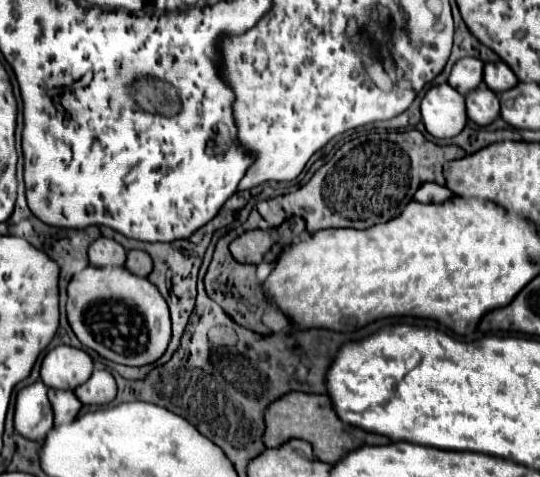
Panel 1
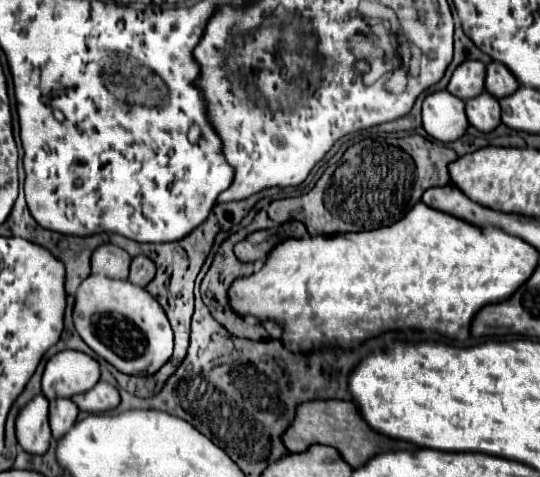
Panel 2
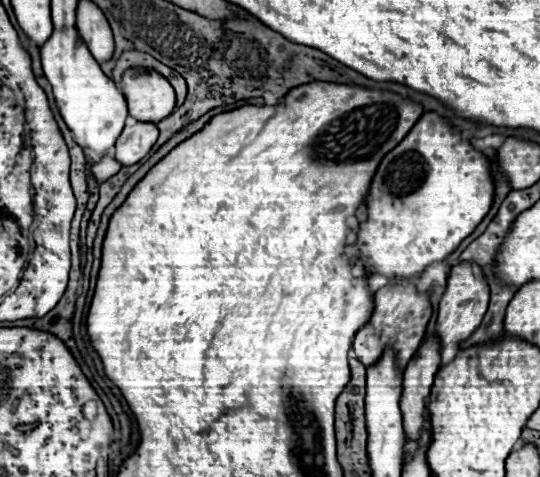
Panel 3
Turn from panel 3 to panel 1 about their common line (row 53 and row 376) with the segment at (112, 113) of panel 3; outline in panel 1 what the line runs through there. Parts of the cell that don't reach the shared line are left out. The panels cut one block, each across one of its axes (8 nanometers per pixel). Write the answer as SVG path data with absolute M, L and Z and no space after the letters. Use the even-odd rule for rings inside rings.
M60 344L52 348L40 368L42 382L48 388L58 388L58 390L74 390L80 386L80 382L86 382L92 374L92 358L74 346Z

